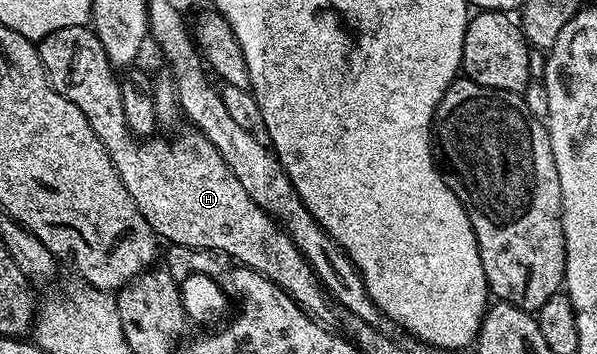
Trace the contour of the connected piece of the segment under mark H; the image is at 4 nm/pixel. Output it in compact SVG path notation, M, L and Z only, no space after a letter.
M88 25L62 27L62 31L54 31L42 38L38 42L38 48L48 82L52 84L54 91L70 99L70 103L74 103L74 107L78 107L78 111L86 115L90 127L94 127L94 135L102 139L102 147L106 147L122 183L126 183L126 191L130 191L134 203L138 203L138 211L142 211L146 223L150 223L157 238L164 240L165 237L165 242L173 245L223 253L237 266L258 271L275 285L282 287L311 317L325 319L324 317L331 315L332 309L328 306L329 294L307 259L300 253L287 232L281 228L276 218L263 210L246 193L245 188L235 178L234 171L206 135L189 131L190 133L178 134L173 141L163 141L160 135L141 139L132 133L123 115L122 81L116 78L119 77L117 70L113 69L102 43Z

